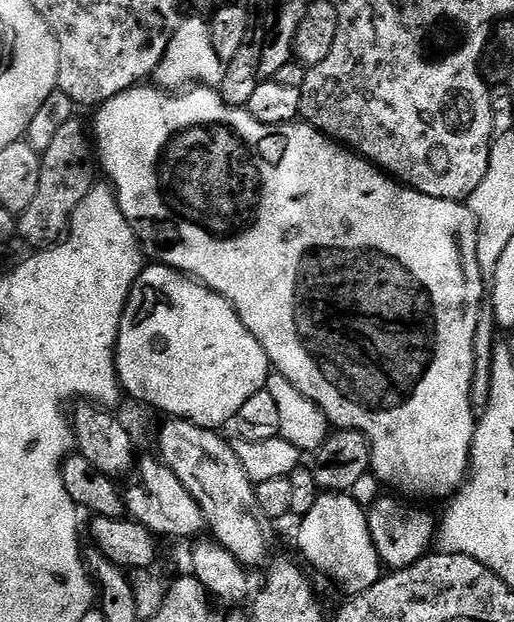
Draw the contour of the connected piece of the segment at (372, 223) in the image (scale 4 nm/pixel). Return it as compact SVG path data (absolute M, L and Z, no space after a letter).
M137 87L127 89L125 93L114 95L112 99L105 102L95 110L96 122L90 125L90 133L94 138L94 153L98 158L99 168L104 168L104 173L108 176L107 184L114 190L116 203L122 215L127 219L130 227L135 233L137 242L145 258L153 262L168 265L171 269L179 269L181 273L197 280L205 285L207 289L213 289L218 295L222 295L234 307L234 311L242 319L242 323L258 339L258 343L266 351L271 368L277 373L281 373L306 399L310 399L327 415L329 422L336 429L357 429L362 436L368 440L368 446L372 449L372 468L377 482L389 485L397 494L409 493L412 497L445 497L451 498L464 484L470 472L470 458L472 456L472 440L476 434L477 414L471 405L471 381L472 372L475 367L475 357L472 347L475 337L477 323L480 321L482 310L482 280L483 274L478 267L478 255L476 254L476 228L472 220L472 213L467 204L459 201L447 201L446 199L434 199L430 195L422 195L417 189L410 189L400 184L399 181L388 176L387 173L376 168L362 157L357 157L351 149L346 149L342 145L337 145L335 141L325 137L316 128L307 123L291 123L286 125L266 125L256 121L248 113L247 108L236 108L227 106L217 90L212 87L188 87L183 91L165 91L159 87L144 89L148 87Z

